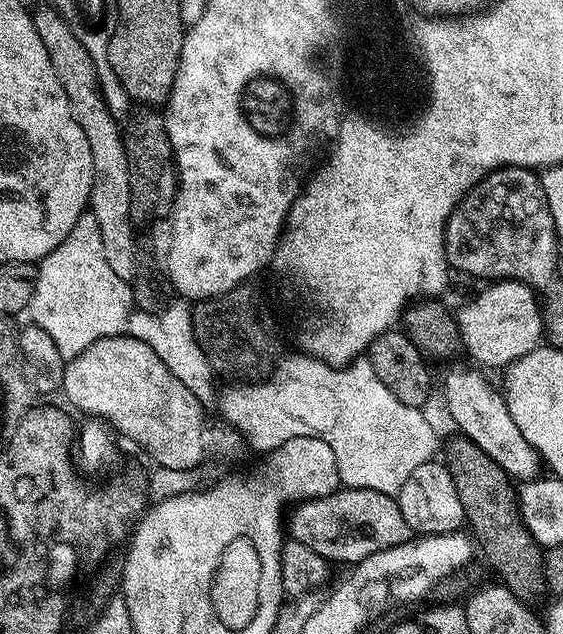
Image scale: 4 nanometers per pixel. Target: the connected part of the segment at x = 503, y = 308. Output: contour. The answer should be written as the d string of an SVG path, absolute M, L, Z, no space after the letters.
M497 281L486 287L463 310L458 310L459 335L462 348L467 348L476 366L502 370L521 355L540 348L545 337L545 309L536 290L523 281Z

